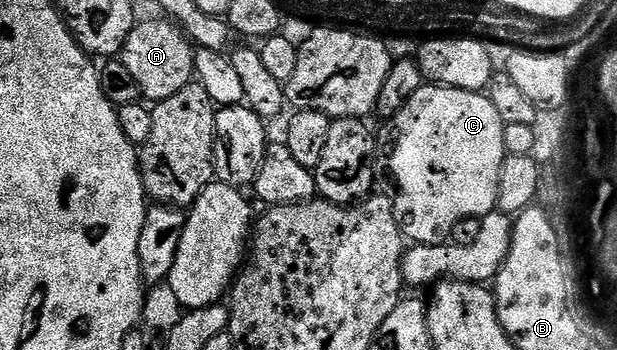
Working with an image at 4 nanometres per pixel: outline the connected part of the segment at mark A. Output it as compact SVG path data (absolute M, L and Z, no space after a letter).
M172 21L141 22L134 25L123 44L119 60L135 78L135 84L150 103L156 104L178 94L194 81L194 47Z

